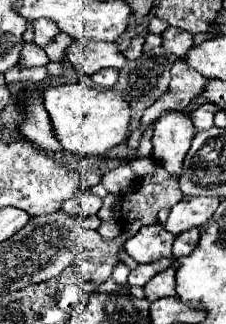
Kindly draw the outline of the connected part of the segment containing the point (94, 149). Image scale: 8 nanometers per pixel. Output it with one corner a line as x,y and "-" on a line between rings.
83,82
51,86
43,94
45,110
49,112
53,130
67,152
101,156
107,150
123,144
131,126
131,104
115,90
95,90

